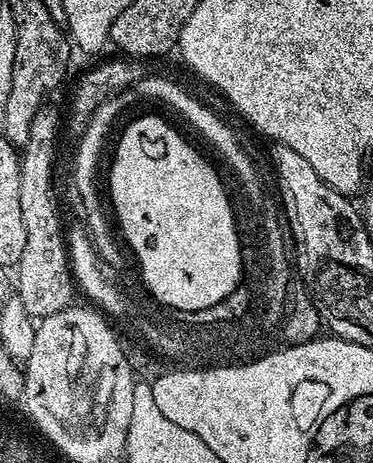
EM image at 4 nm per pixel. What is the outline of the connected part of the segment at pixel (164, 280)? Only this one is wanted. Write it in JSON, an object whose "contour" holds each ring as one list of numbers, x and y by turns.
{"contour":[[136,117,116,141,116,154,108,169,108,193,116,208,123,240,136,252,140,273,149,294,162,306,202,311,225,300,241,280,240,237,225,182,216,169,171,125,160,117]]}

